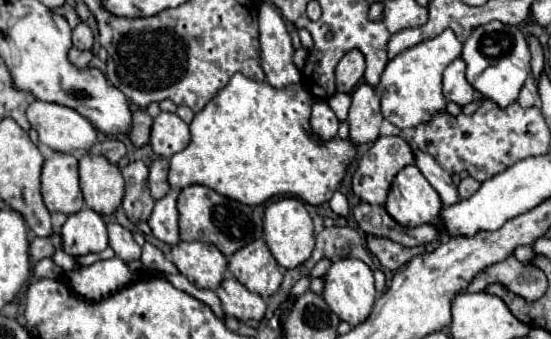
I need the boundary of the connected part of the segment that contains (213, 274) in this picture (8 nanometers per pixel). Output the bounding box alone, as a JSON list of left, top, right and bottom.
[171,242,227,290]

